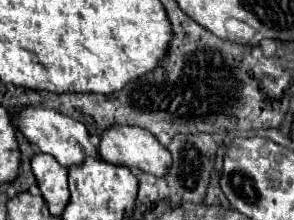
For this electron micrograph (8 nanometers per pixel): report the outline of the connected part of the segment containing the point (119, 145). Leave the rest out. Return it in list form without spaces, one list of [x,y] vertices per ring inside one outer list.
[[[114,125],[114,127],[106,129],[100,137],[98,151],[100,151],[100,157],[108,163],[122,165],[128,169],[140,169],[154,177],[166,177],[168,169],[172,165],[172,157],[168,153],[168,149],[150,131],[146,131],[142,127],[132,127],[132,125]]]

